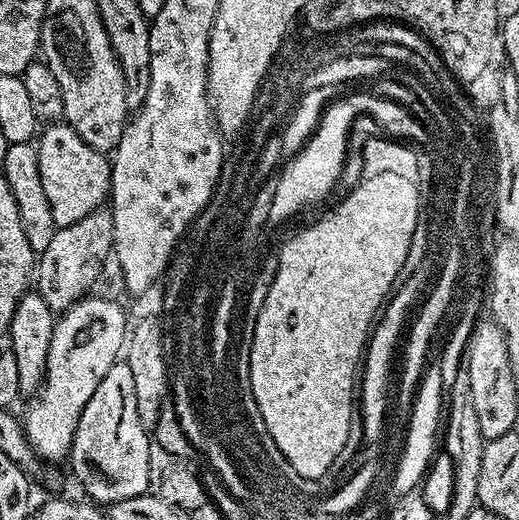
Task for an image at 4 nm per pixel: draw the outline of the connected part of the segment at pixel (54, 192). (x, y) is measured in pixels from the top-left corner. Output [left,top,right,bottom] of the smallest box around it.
[37,122,111,228]

